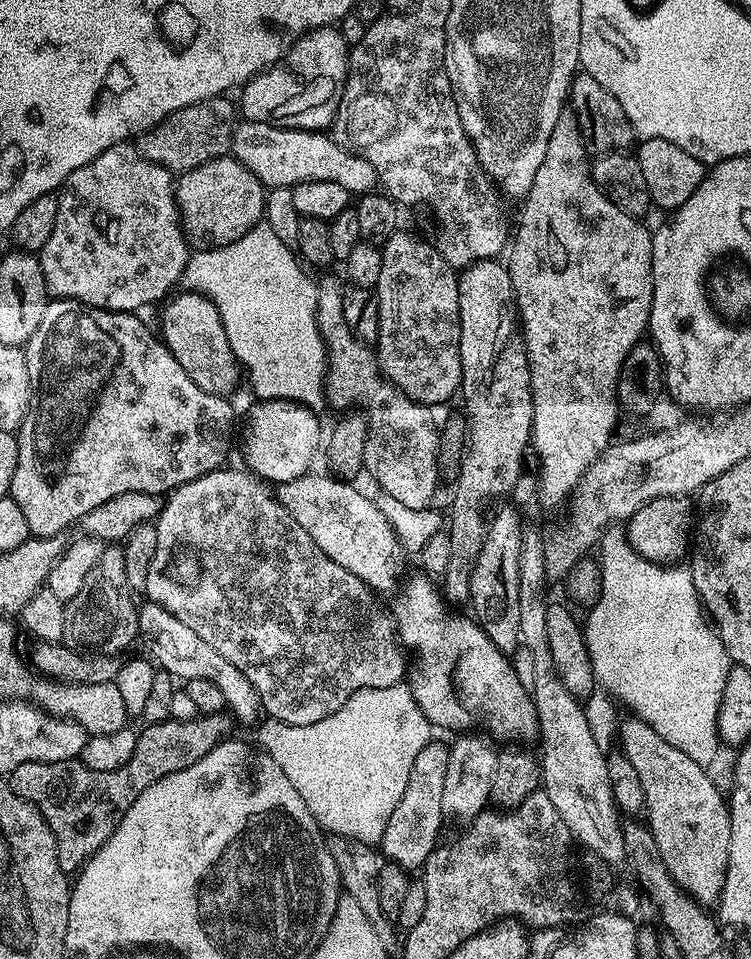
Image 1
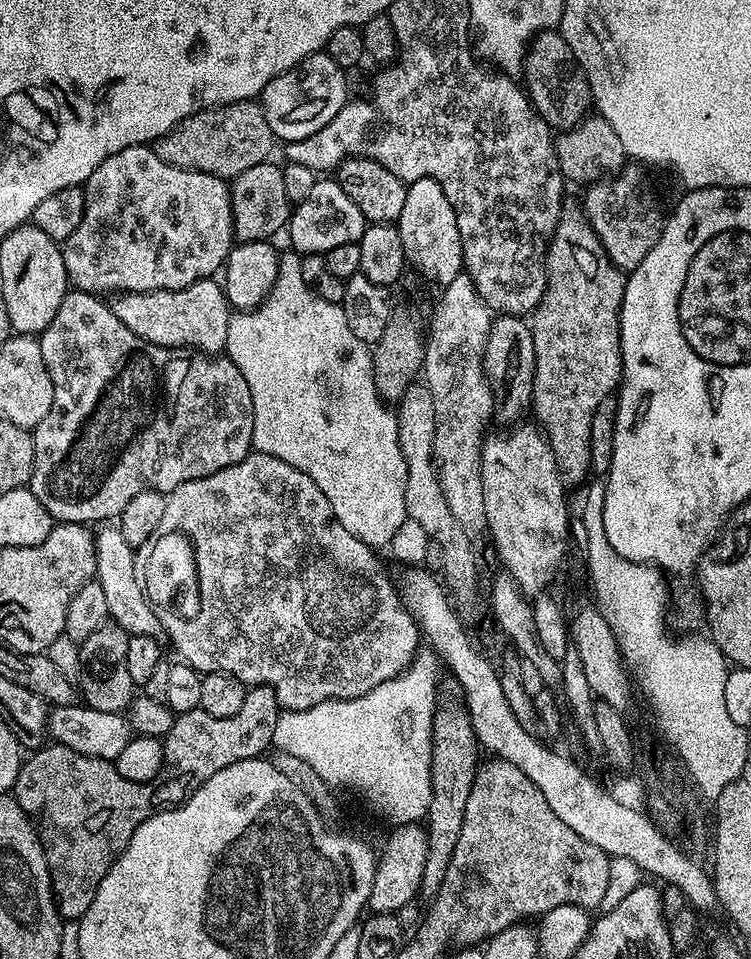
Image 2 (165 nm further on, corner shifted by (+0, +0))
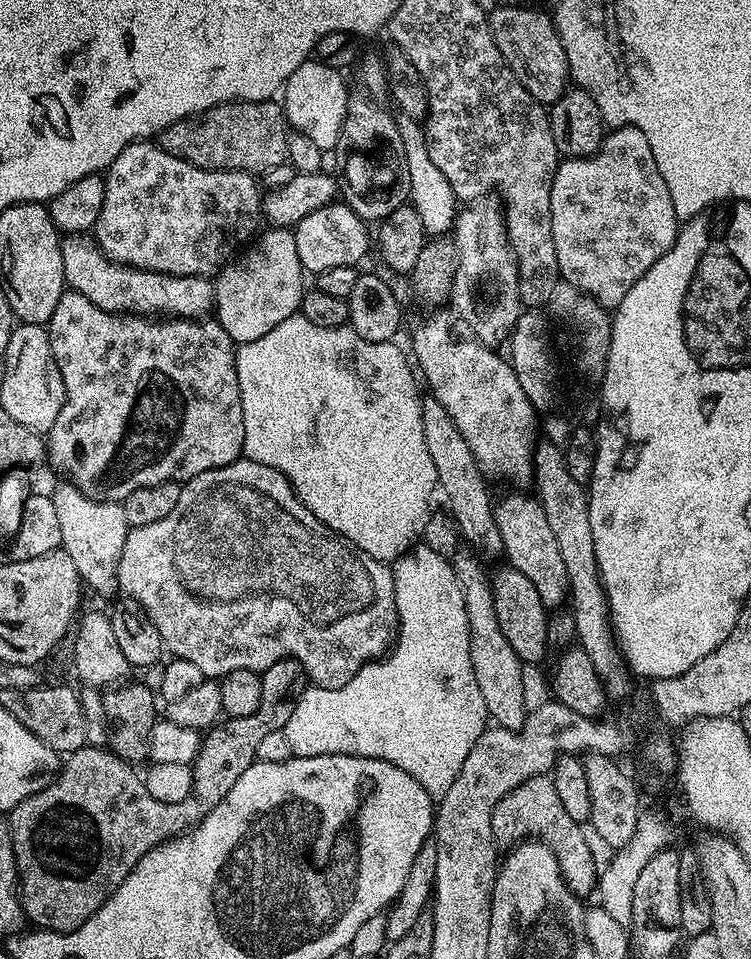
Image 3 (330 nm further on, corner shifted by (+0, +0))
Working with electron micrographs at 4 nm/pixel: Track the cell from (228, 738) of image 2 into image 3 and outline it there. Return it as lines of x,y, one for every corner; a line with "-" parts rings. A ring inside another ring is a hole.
294,659
274,662
274,666
270,666
263,671
260,681
262,682
262,702
254,714
250,714
246,718
238,718
237,720
228,718
207,729
206,735
200,742
200,753
196,755
195,760
190,765
192,770
192,795
186,797
182,802
174,802
173,804
158,802
158,798
154,798
154,794
150,794
150,790
146,790
141,773
139,771
136,773
132,769
135,767
129,761
123,760
121,756
117,756
115,752
107,747
85,746
71,753
65,759
68,760
65,764
63,761
62,767
57,771
52,783
46,785
38,794
30,794
30,798
18,802
18,806
14,806
7,813
6,823
8,831
12,834
12,849
16,855
16,873
20,875
20,905
29,925
37,924
38,927
45,928
48,932
76,933
107,902
112,891
131,874
136,863
149,850
158,847
159,844
165,844
167,840
174,840
176,837
184,835
193,826
199,824
206,814
210,814
210,810
214,810
214,806
218,806
218,802
222,802
226,798
226,794
230,794
230,790
234,790
234,782
238,782
238,778
242,778
242,774
246,769
256,763
256,751
258,750
259,742
266,737
266,734
284,730
286,722
290,722
290,714
294,714
296,697
302,695
305,688
309,687
310,684
308,677
304,675
304,667

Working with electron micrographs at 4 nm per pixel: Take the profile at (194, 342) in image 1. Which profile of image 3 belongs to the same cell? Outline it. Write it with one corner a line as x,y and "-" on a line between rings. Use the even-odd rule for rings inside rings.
68,234
60,241
65,285
71,291
90,298
98,310
121,314
143,314
149,318
204,318
213,311
216,289
206,276
175,276
154,270
115,264
88,234

